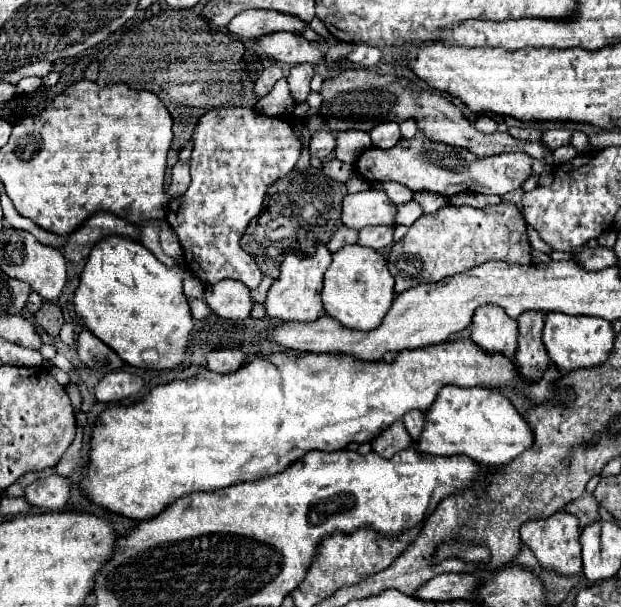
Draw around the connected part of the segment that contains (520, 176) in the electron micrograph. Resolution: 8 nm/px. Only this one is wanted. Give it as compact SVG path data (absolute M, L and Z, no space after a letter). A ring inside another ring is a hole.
M417 133L413 139L405 139L403 145L391 149L369 147L355 165L355 173L367 181L397 181L405 183L411 191L435 191L443 197L453 197L463 191L479 191L505 195L519 189L531 175L531 157L527 153L501 153L491 157L475 157L467 149L455 149L443 143L427 141Z

